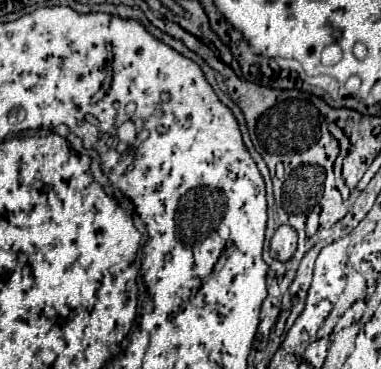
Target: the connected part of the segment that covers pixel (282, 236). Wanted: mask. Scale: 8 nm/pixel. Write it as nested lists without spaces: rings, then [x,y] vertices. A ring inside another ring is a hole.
[[[291,225],[277,227],[273,239],[271,239],[271,257],[279,261],[289,261],[297,249],[297,231],[291,229]]]

